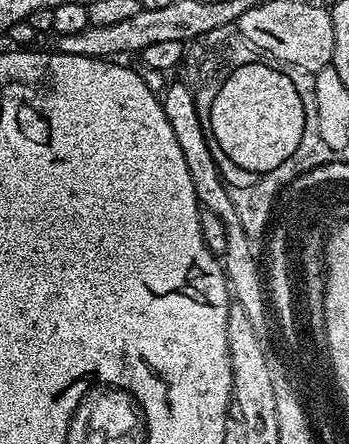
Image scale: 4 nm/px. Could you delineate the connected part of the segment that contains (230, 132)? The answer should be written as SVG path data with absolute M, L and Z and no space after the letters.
M262 60L237 68L221 85L211 110L209 134L214 145L219 146L225 156L229 156L233 165L242 164L244 168L251 170L276 168L275 162L284 162L284 156L291 154L291 149L297 148L305 127L305 110L302 108L301 96L293 86L293 82L289 76L283 74L282 69L266 64L271 65Z

